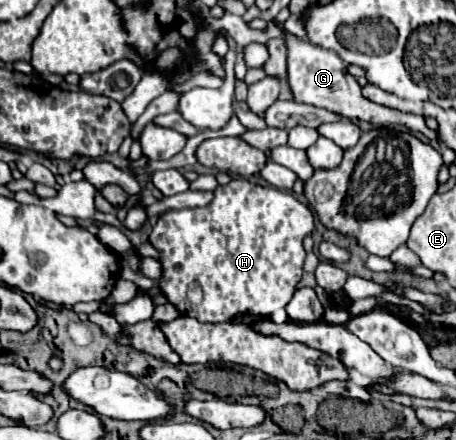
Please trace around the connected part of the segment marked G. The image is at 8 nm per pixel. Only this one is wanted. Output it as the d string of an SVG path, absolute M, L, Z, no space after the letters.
M280 25L280 31L282 31L286 47L288 47L288 85L290 85L292 93L294 93L296 101L308 103L308 105L316 105L316 107L324 107L324 109L340 113L342 117L348 117L348 119L362 119L362 121L376 123L376 125L392 125L392 123L404 125L410 131L420 131L430 141L438 141L440 143L438 133L426 127L424 117L410 115L410 113L400 113L396 109L388 109L384 105L376 105L372 101L364 101L364 95L360 93L360 85L358 85L356 77L352 77L346 71L346 63L334 51L316 47L316 45L304 41L304 39L294 37L292 33L288 33L284 29L284 25Z

